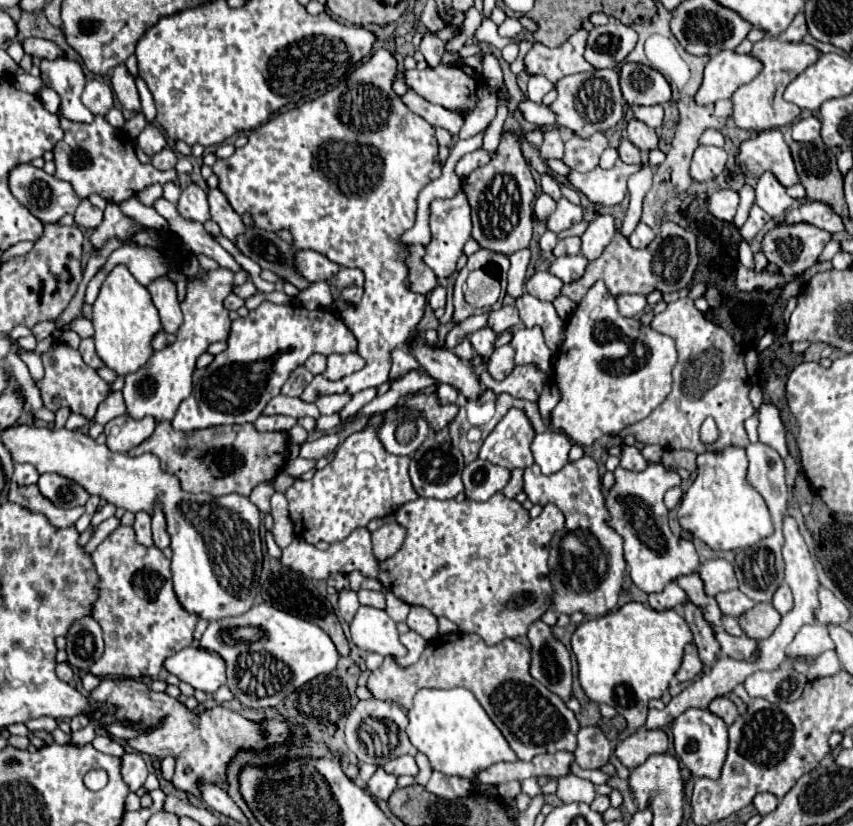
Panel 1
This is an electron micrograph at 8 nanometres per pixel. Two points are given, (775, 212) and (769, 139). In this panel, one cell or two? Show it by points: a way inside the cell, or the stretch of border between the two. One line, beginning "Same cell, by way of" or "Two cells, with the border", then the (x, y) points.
Two cells, with the border (758, 179), (762, 174), (771, 172), (776, 177), (776, 180), (784, 188), (787, 188)

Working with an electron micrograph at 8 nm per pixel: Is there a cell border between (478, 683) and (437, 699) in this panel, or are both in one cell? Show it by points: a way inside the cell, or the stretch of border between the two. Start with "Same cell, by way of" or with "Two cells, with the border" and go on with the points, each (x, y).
Two cells, with the border (407, 711), (413, 706), (414, 696), (424, 688), (452, 689), (462, 687), (474, 693), (476, 700), (480, 702), (482, 708), (484, 708), (492, 721)

